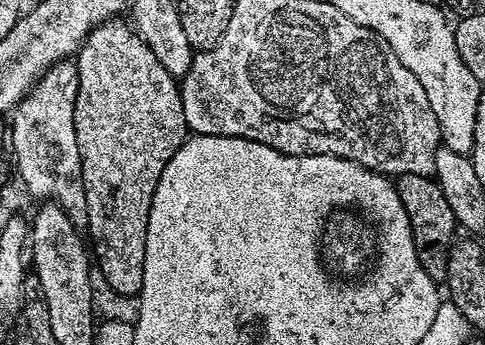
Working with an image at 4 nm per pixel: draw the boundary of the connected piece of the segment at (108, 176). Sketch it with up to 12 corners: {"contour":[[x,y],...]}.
{"contour":[[131,22],[74,56],[94,263],[139,296],[150,201],[189,138]]}

